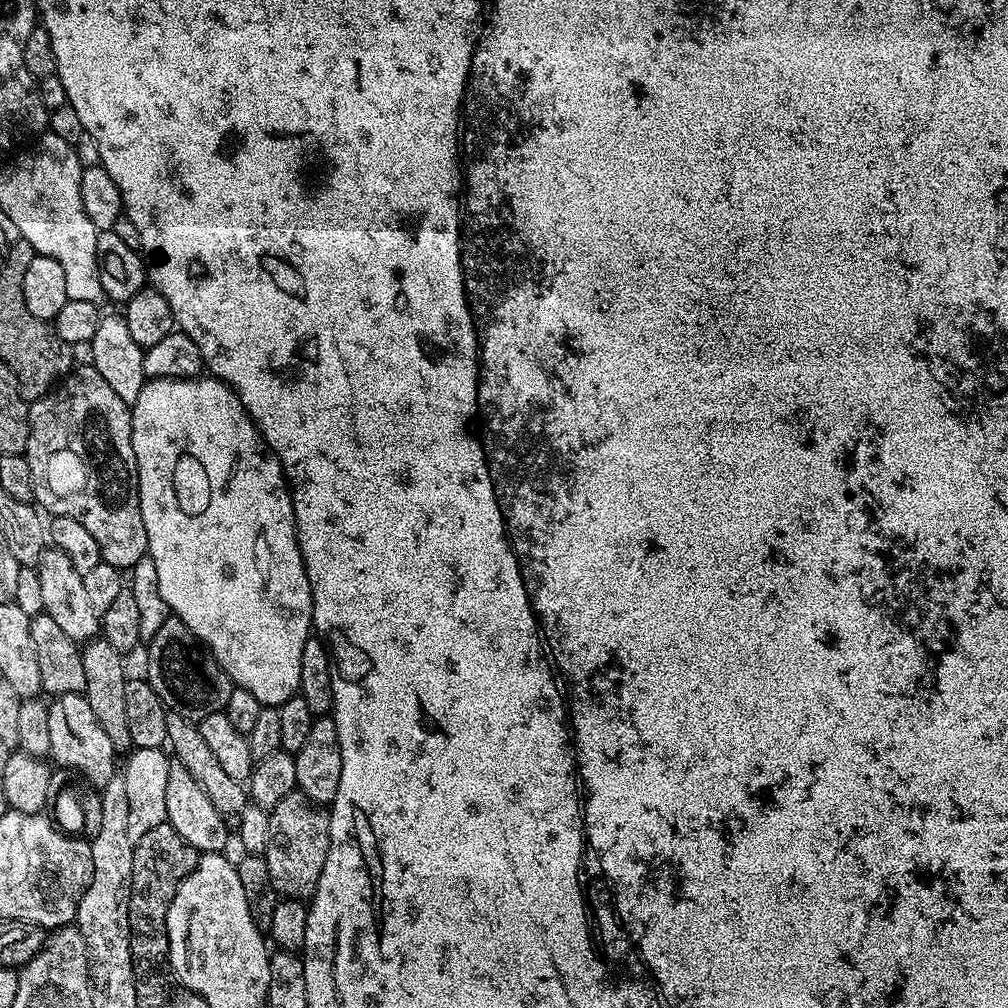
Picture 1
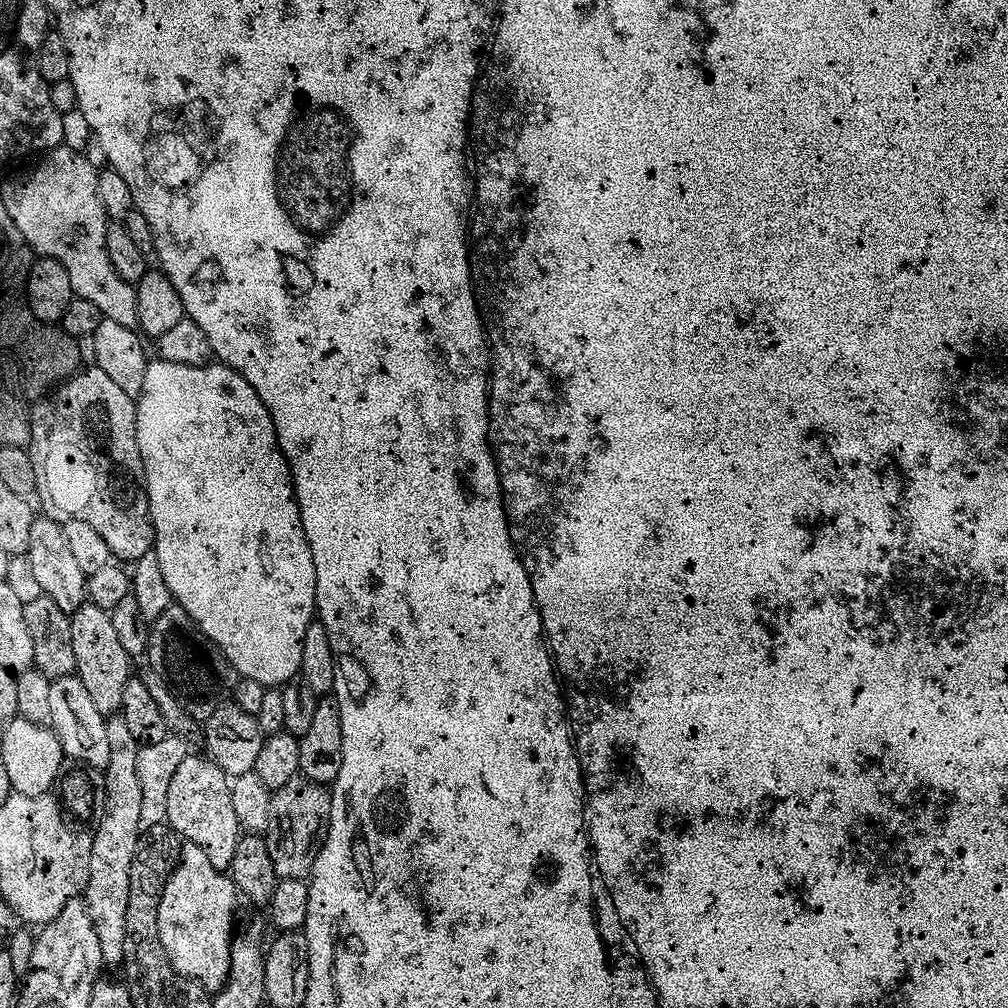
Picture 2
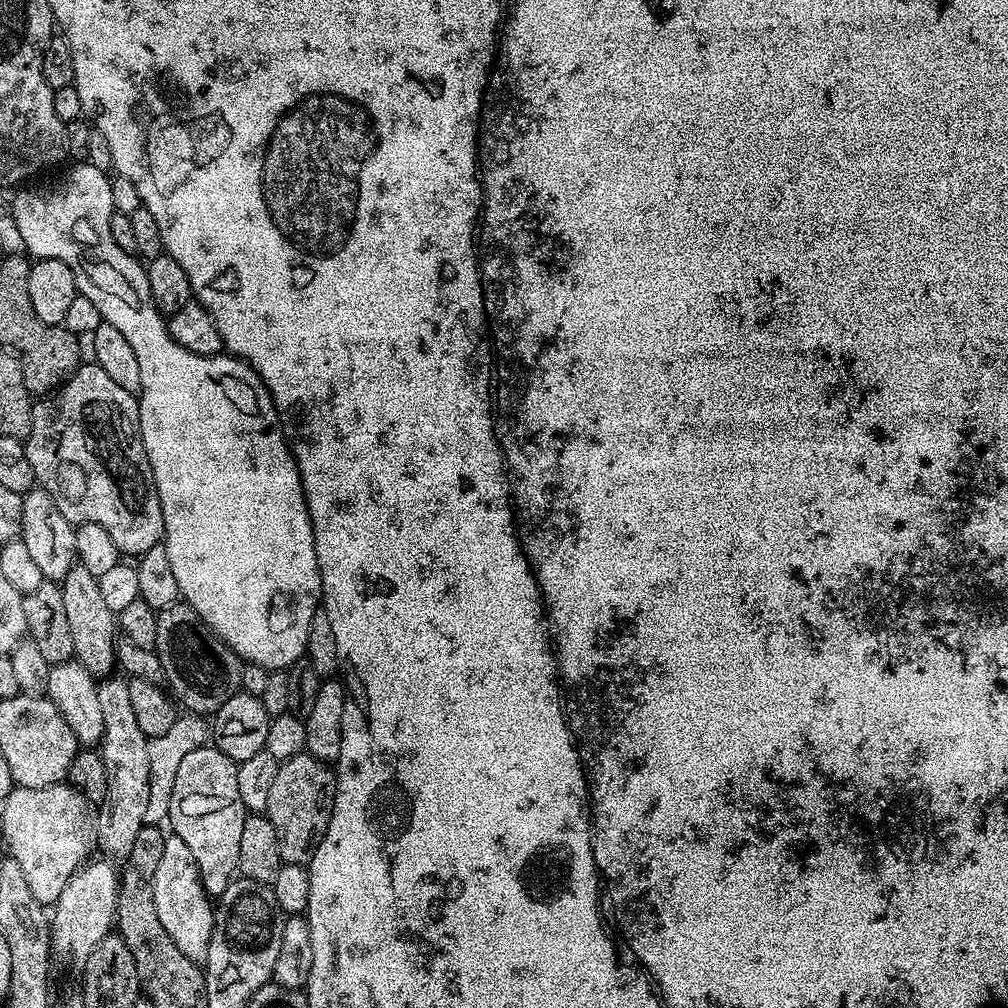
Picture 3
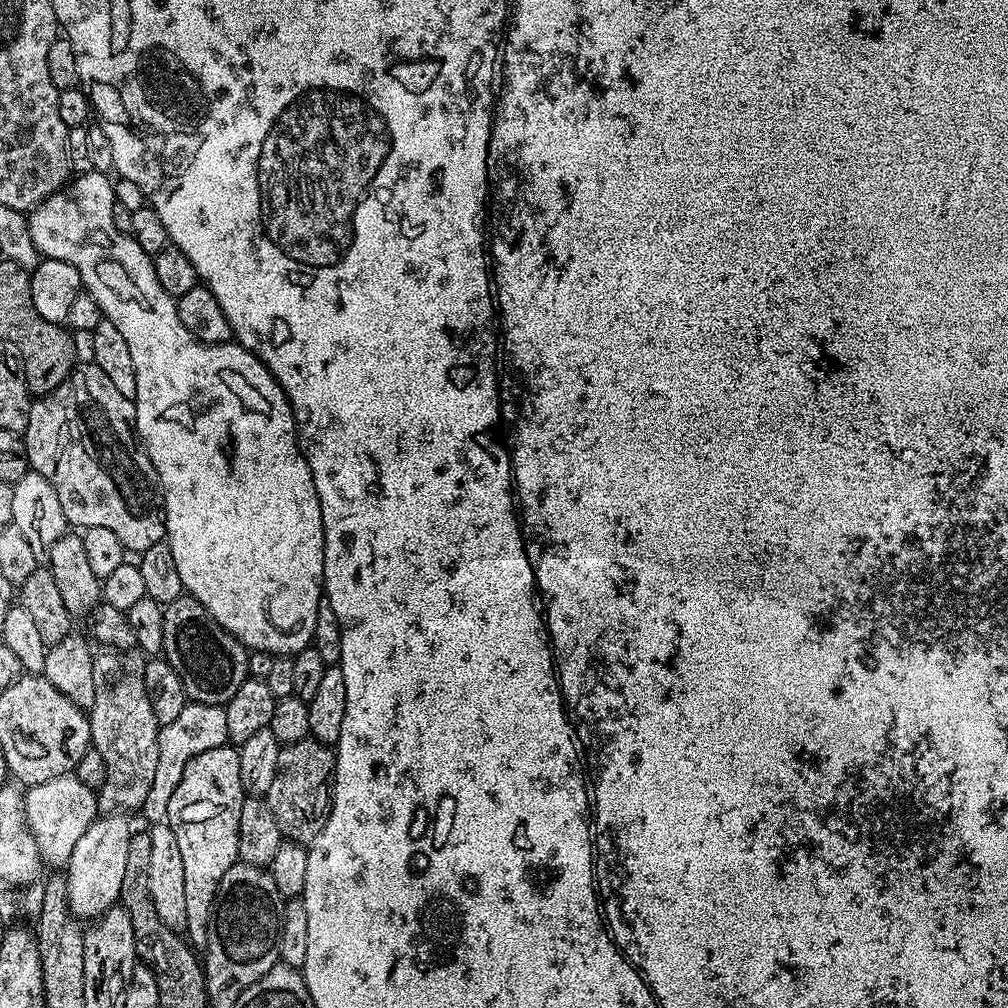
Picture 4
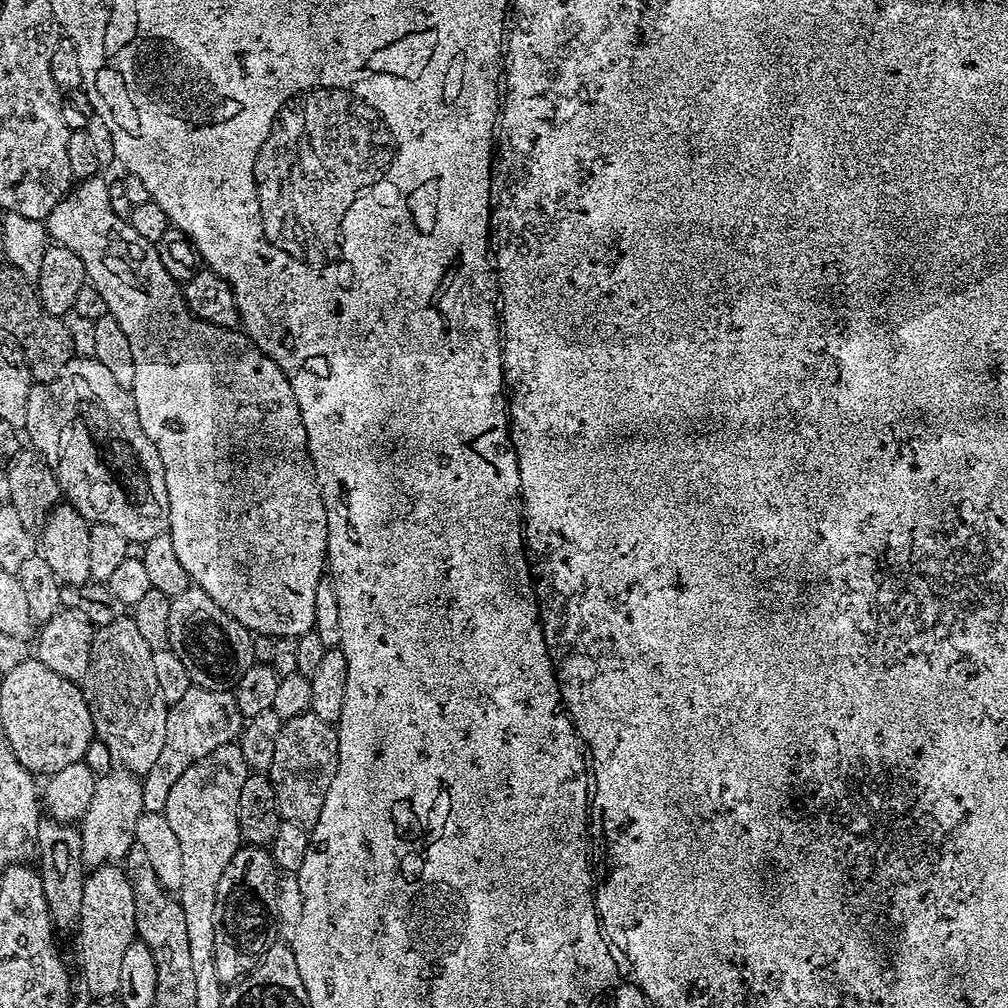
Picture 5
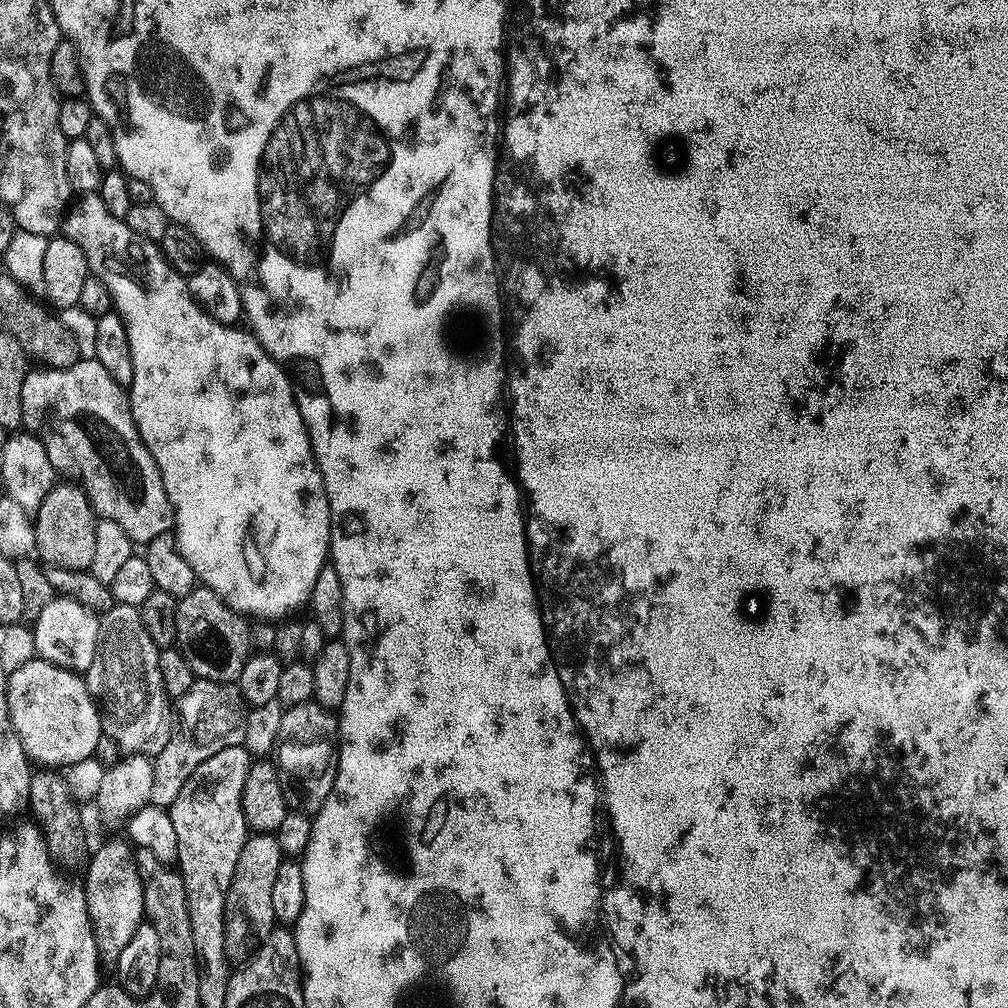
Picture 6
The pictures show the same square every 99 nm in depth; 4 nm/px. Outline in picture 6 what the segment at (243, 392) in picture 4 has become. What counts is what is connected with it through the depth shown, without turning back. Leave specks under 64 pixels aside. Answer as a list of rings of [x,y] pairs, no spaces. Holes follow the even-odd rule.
[[[99,194],[81,195],[69,207],[62,221],[62,232],[74,242],[78,242],[78,246],[82,246],[82,254],[86,254],[89,273],[102,278],[110,286],[114,310],[126,326],[126,334],[130,338],[130,358],[134,358],[134,378],[130,385],[132,417],[138,426],[142,442],[150,450],[162,474],[164,489],[174,509],[174,535],[180,553],[190,562],[190,568],[194,570],[197,581],[203,587],[214,590],[214,594],[218,594],[236,612],[248,618],[284,618],[295,613],[292,611],[299,604],[307,605],[314,590],[314,582],[318,579],[318,570],[322,570],[329,563],[333,519],[324,479],[316,456],[312,452],[308,428],[304,425],[305,416],[300,412],[296,401],[296,389],[289,373],[278,361],[272,359],[271,354],[261,346],[259,339],[253,336],[251,331],[218,322],[205,312],[190,294],[187,279],[178,270],[174,270],[174,266],[170,266],[170,262],[160,251],[159,243],[142,238],[142,234],[134,234],[134,230],[130,230],[125,220],[114,218],[114,214],[106,210]]]

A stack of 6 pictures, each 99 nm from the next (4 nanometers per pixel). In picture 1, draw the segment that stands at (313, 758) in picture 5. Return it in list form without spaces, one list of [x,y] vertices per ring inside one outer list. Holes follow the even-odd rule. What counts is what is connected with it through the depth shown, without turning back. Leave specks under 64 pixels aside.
[[[303,792],[286,794],[278,806],[268,813],[270,818],[270,842],[262,854],[270,870],[270,882],[281,897],[290,900],[311,901],[316,893],[318,878],[322,878],[322,866],[326,866],[326,854],[330,850],[330,815]]]

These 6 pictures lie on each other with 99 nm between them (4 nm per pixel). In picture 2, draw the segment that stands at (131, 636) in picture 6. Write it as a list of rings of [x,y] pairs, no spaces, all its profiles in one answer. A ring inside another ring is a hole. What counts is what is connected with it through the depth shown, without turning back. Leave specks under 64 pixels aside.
[[[120,714],[108,720],[108,737],[110,762],[102,769],[102,811],[95,821],[96,832],[91,833],[90,878],[82,893],[82,900],[90,914],[90,922],[94,922],[94,932],[98,934],[98,946],[102,946],[104,964],[120,966],[124,963],[126,946],[126,902],[130,902],[130,866],[134,862],[136,844],[142,835],[142,789],[138,782],[140,745],[136,743],[134,734],[130,734]]]

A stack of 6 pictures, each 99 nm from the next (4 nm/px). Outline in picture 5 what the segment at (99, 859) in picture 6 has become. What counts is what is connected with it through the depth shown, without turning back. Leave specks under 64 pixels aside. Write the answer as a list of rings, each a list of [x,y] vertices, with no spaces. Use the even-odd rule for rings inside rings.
[[[105,864],[87,875],[82,890],[79,932],[80,972],[84,975],[89,994],[115,997],[122,975],[122,958],[133,940],[137,939],[134,890],[123,867]]]

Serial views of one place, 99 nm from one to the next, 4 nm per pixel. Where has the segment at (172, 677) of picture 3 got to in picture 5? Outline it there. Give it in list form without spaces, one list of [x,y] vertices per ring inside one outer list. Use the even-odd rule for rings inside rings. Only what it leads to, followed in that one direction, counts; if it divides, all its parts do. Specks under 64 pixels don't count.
[[[190,586],[186,590],[182,590],[182,594],[172,597],[168,647],[174,654],[178,654],[182,666],[186,666],[186,674],[190,674],[193,685],[197,688],[232,692],[242,678],[242,674],[246,674],[246,670],[250,670],[250,666],[256,663],[253,637],[253,633],[249,632],[246,626],[242,626],[242,622],[238,622],[230,614],[226,614],[226,610],[222,610],[222,606],[218,606],[218,602],[214,602],[214,598],[210,598],[210,594],[206,594],[206,590]]]

